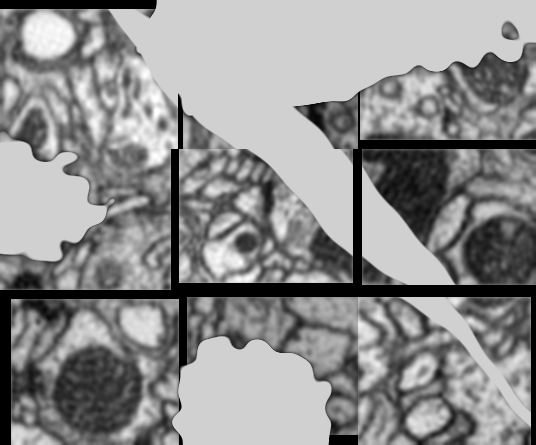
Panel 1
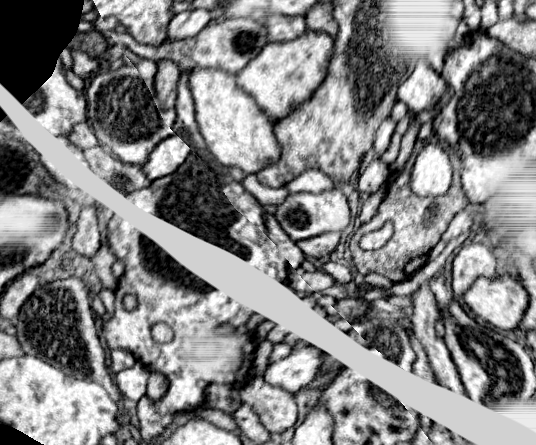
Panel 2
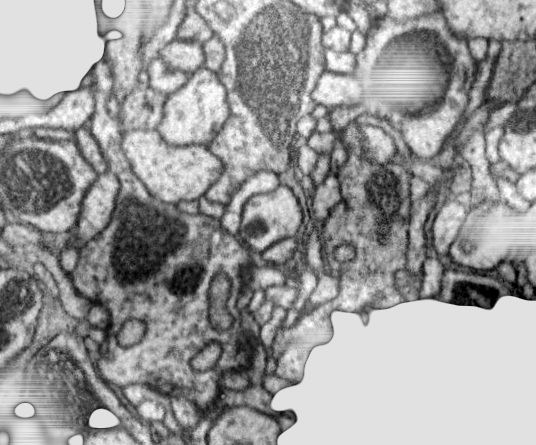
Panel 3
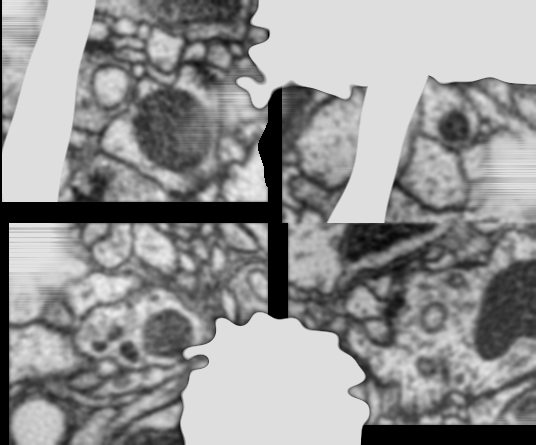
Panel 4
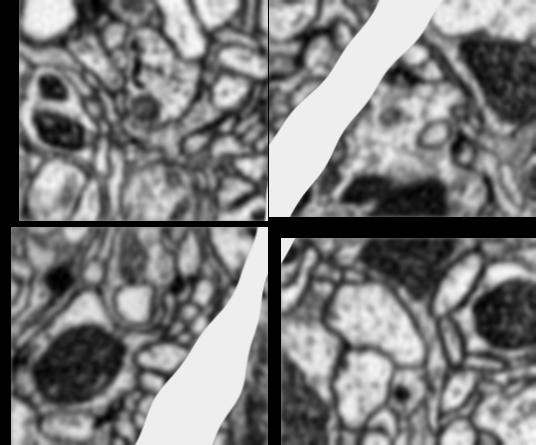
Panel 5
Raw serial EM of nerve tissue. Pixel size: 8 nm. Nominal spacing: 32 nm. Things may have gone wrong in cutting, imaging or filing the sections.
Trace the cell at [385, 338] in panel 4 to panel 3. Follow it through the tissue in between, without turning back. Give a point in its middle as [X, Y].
[186, 413]

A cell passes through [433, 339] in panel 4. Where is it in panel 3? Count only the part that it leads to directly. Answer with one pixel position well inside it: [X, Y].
[151, 263]

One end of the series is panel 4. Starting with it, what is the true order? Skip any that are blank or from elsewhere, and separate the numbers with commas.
4, 2, 1, 5, 3

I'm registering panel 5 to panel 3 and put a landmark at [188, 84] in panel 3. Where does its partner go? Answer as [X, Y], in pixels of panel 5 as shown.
[368, 418]

